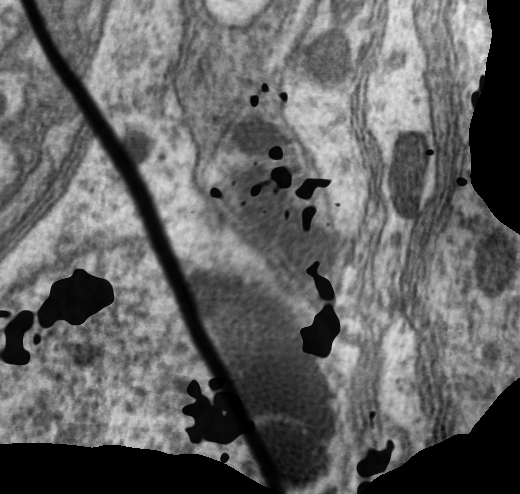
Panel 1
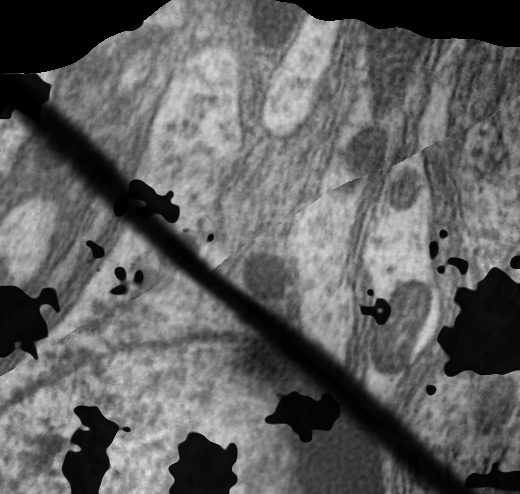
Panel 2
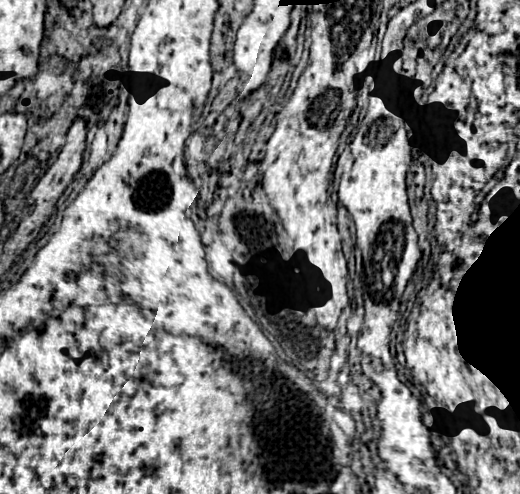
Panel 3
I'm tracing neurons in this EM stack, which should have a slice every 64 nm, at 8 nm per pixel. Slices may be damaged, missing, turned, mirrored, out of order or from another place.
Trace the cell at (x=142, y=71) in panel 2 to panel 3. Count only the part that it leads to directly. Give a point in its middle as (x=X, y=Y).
(x=107, y=9)

